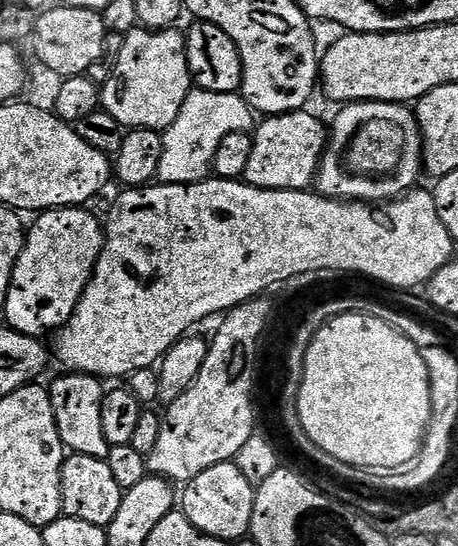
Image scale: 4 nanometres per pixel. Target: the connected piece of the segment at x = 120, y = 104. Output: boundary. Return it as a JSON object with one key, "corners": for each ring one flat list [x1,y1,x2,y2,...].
{"corners":[[135,29,127,33,122,41,120,53,114,60,114,71,110,74,107,83,100,87,100,107,112,117,116,117,123,129,143,127,153,131,165,132,166,128,176,121,184,101,192,90,192,80,188,69,188,57,186,56,186,36,178,29,164,31,148,31]]}

